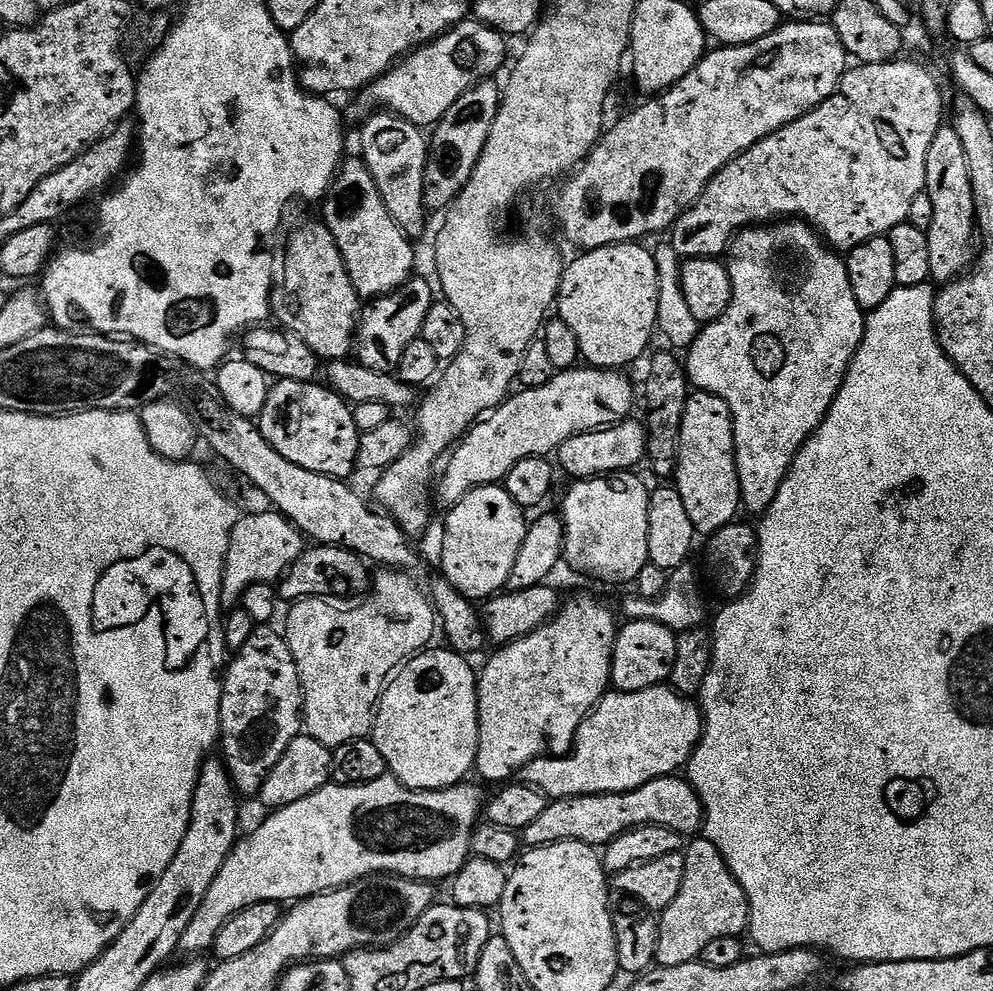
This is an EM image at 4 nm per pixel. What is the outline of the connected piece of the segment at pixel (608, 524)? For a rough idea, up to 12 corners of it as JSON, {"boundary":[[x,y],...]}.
{"boundary":[[576,480],[564,560],[631,585],[648,558],[649,485]]}

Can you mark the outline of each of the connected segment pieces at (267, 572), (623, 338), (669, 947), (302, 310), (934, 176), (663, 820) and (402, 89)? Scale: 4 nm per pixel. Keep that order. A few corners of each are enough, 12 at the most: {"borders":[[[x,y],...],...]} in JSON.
{"borders":[[[275,510],[230,534],[221,605],[288,571],[305,537]],[[640,242],[564,269],[558,316],[591,367],[656,336],[658,266]],[[718,846],[685,847],[655,963],[682,966],[743,937],[748,899]],[[327,224],[288,240],[272,316],[348,360],[362,298]],[[942,126],[926,154],[930,274],[943,286],[974,260],[966,150]],[[673,774],[632,792],[552,800],[524,828],[528,848],[607,846],[645,826],[685,838],[704,807]],[[475,18],[408,53],[355,97],[421,130],[504,64]]]}

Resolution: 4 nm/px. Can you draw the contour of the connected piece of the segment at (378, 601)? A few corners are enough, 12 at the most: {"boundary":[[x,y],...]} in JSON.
{"boundary":[[380,570],[343,612],[298,600],[282,635],[307,735],[365,739],[390,677],[438,632],[429,593]]}

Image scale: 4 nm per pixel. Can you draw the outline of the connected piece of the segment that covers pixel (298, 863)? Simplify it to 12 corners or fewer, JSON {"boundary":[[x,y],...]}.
{"boundary":[[330,782],[237,839],[179,951],[381,874],[451,881],[480,792]]}

